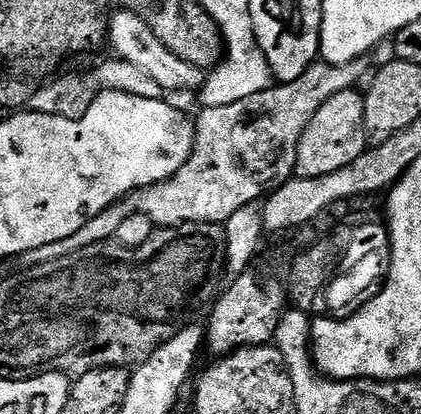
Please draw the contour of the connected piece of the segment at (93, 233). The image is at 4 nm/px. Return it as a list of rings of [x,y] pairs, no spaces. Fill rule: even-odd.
[[[394,41],[382,42],[369,57],[349,64],[331,66],[325,61],[316,61],[297,80],[257,92],[257,96],[237,100],[237,104],[200,109],[199,118],[194,119],[195,143],[189,160],[172,178],[120,198],[105,208],[105,212],[89,220],[85,228],[73,232],[73,236],[22,255],[22,265],[39,266],[81,252],[98,242],[110,242],[122,222],[134,214],[145,216],[159,228],[182,228],[187,222],[226,224],[233,212],[258,203],[268,192],[291,181],[297,164],[297,144],[301,144],[309,120],[317,116],[317,108],[321,108],[329,96],[337,96],[337,92],[356,89],[360,85],[358,82],[372,73],[372,60],[376,67],[396,61]]]

